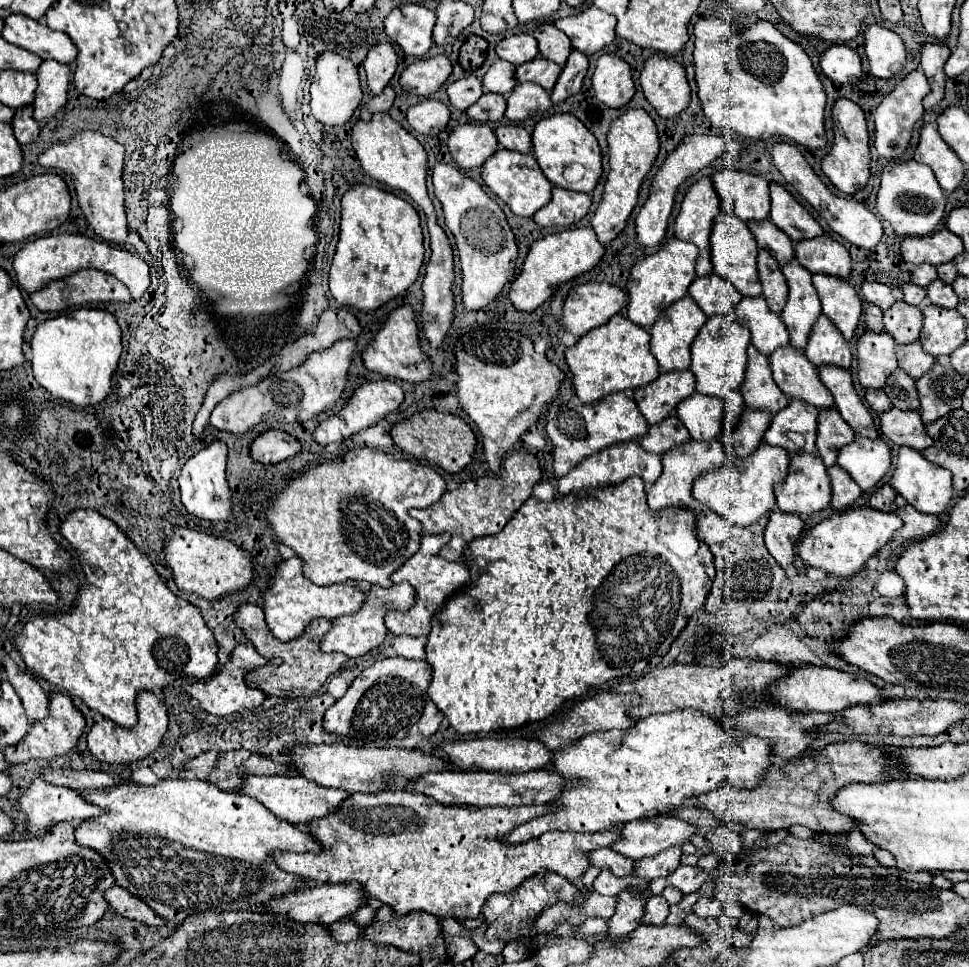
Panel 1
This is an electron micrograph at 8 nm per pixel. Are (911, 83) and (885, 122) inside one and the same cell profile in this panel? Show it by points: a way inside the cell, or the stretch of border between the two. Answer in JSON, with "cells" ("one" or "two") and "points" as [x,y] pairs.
{"cells":"one","points":[[914,100],[885,114]]}

